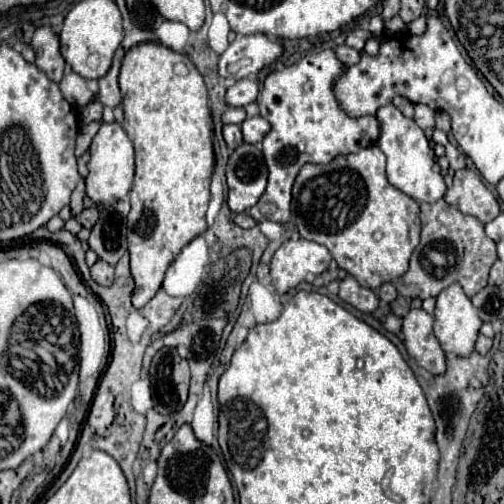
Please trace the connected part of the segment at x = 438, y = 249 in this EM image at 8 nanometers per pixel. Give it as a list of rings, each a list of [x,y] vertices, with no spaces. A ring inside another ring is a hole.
[[[444,199],[436,203],[422,203],[420,205],[420,221],[422,221],[422,235],[420,245],[414,249],[410,257],[410,269],[394,281],[394,287],[402,297],[410,299],[426,299],[436,297],[442,289],[458,281],[468,297],[474,297],[480,289],[488,283],[488,271],[496,257],[496,243],[488,239],[484,233],[484,225],[472,217],[460,213],[456,207],[448,205]]]

